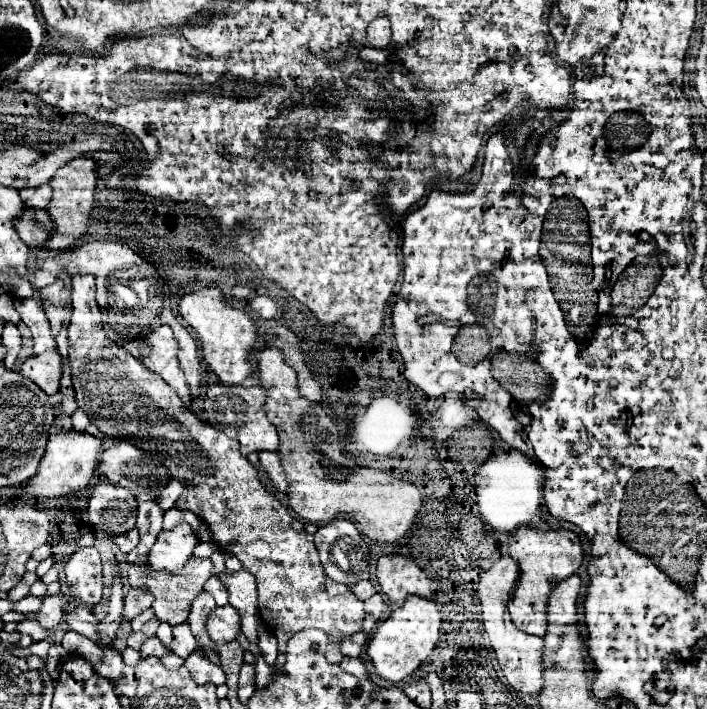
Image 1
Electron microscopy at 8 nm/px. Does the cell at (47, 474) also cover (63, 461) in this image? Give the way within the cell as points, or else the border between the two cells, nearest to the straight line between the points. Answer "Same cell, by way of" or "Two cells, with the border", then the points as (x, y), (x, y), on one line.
Same cell, by way of (55, 466)

